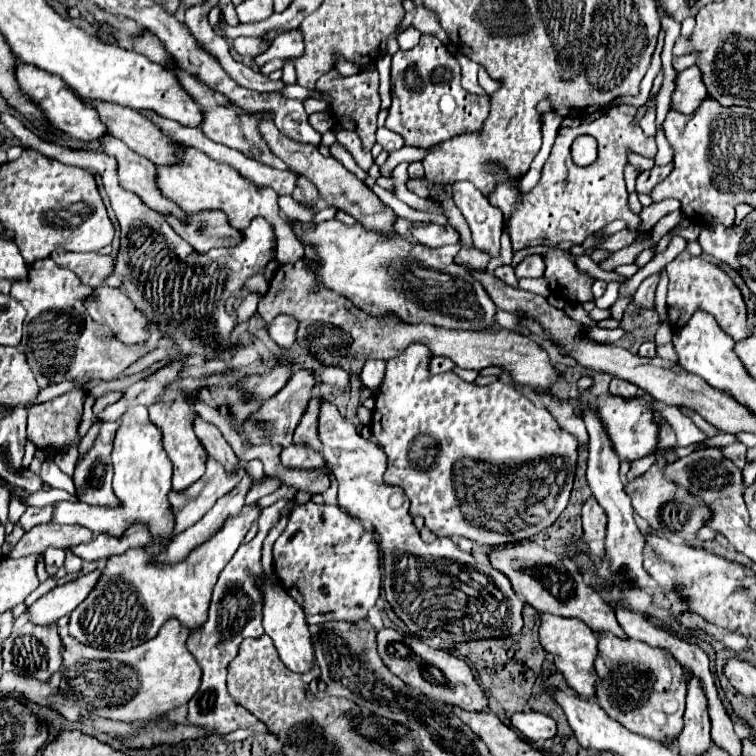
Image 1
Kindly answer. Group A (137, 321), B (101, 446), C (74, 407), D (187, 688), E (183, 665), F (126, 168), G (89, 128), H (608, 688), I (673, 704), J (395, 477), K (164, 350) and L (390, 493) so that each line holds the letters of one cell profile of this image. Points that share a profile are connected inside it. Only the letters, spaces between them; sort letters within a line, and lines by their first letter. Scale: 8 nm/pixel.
A
B
C
D E
F
G
H I
J
K
L

